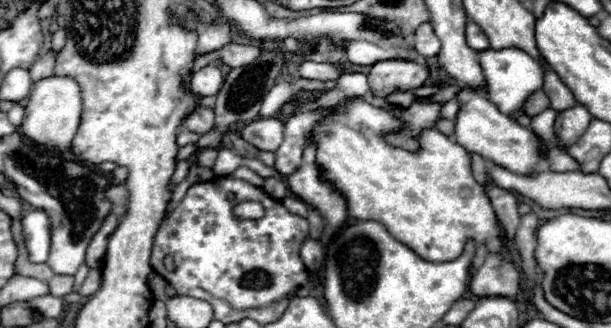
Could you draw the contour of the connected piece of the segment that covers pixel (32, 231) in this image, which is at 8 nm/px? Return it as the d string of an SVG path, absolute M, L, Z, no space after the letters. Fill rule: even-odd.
M28 210L22 218L24 242L30 262L46 262L50 254L50 220L46 212Z

